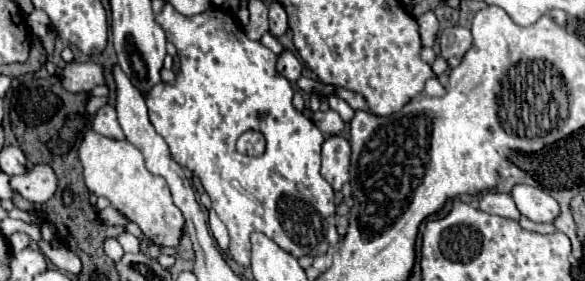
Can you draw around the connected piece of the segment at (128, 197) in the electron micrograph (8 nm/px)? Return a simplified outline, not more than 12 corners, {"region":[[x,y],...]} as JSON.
{"region":[[88,130],[78,154],[88,190],[160,246],[180,244],[184,216],[166,180],[126,140]]}

